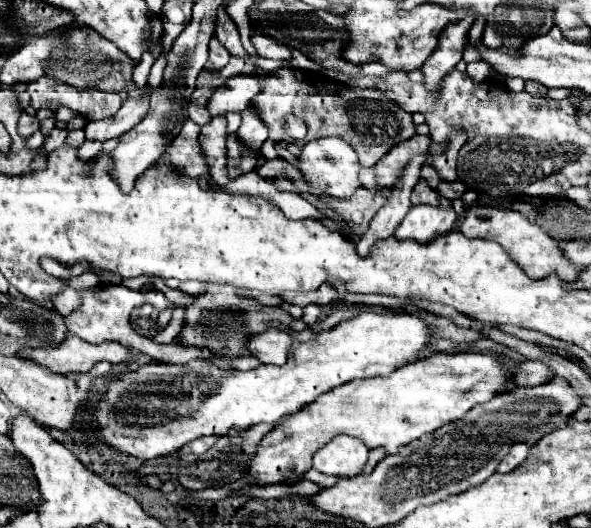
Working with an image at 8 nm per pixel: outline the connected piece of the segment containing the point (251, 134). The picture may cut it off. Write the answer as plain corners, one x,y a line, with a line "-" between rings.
254,105
242,111
242,125
238,129
238,137
246,147
256,149
256,151
260,151
262,143
268,139
268,127
256,113

